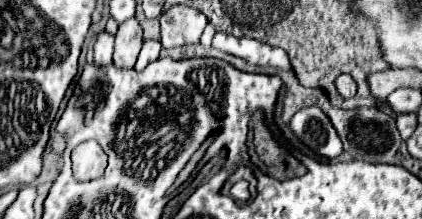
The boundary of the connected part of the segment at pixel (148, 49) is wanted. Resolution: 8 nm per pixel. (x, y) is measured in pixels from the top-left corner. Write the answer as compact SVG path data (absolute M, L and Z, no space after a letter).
M145 41L143 47L141 47L141 53L137 57L135 69L143 71L151 61L155 61L159 57L159 51L161 51L161 43L159 41Z

